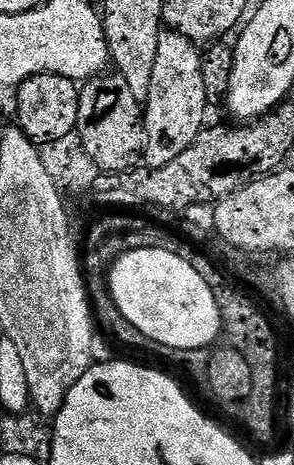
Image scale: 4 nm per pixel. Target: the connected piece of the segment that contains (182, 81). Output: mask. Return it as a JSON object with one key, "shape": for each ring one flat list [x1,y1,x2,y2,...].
{"shape":[[167,29,161,30,158,37,158,58,154,61,154,73,150,76,150,93,142,105,142,122,144,124,142,159,149,167,170,165,170,161,174,161,174,157,179,157,181,153,186,153,186,149,190,149,190,145,198,137,198,133,206,126,204,110,209,110,210,104,206,93,206,84,202,82,201,54,201,48,186,37,182,37,182,33]]}

